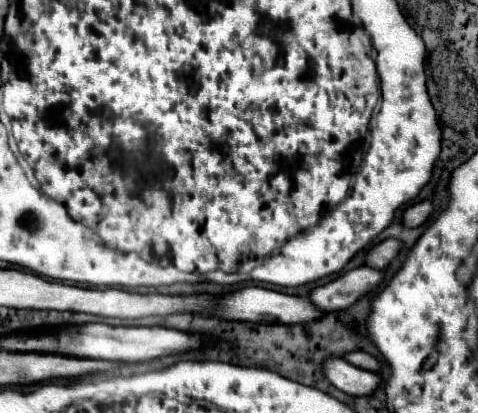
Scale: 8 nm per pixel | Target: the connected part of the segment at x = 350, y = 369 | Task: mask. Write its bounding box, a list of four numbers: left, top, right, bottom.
[322,357,380,395]

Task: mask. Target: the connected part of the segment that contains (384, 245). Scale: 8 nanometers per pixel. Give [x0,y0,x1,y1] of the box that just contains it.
[364,239,400,269]

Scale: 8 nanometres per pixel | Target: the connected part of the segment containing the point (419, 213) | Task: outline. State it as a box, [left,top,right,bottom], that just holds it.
[402,201,432,227]

